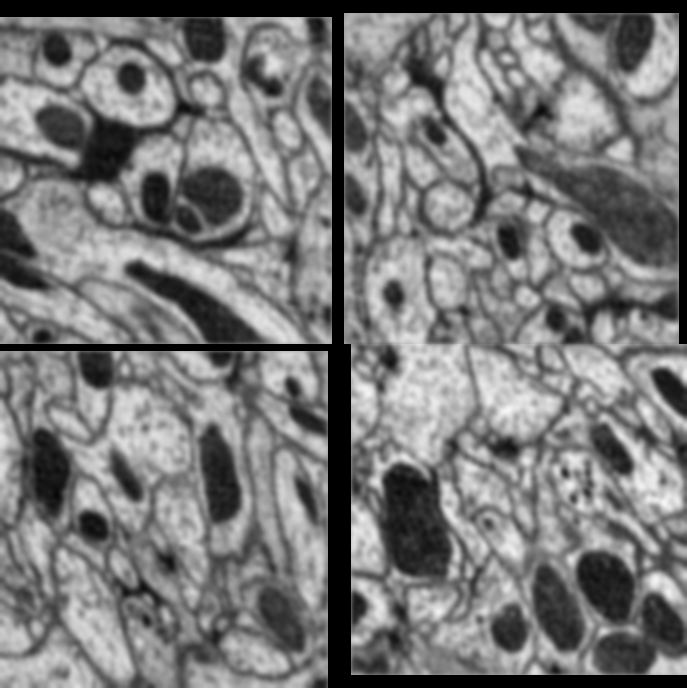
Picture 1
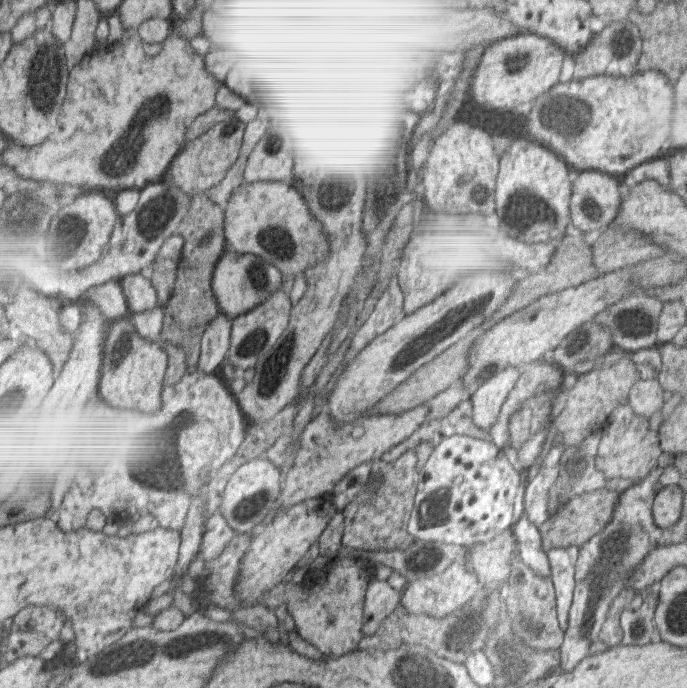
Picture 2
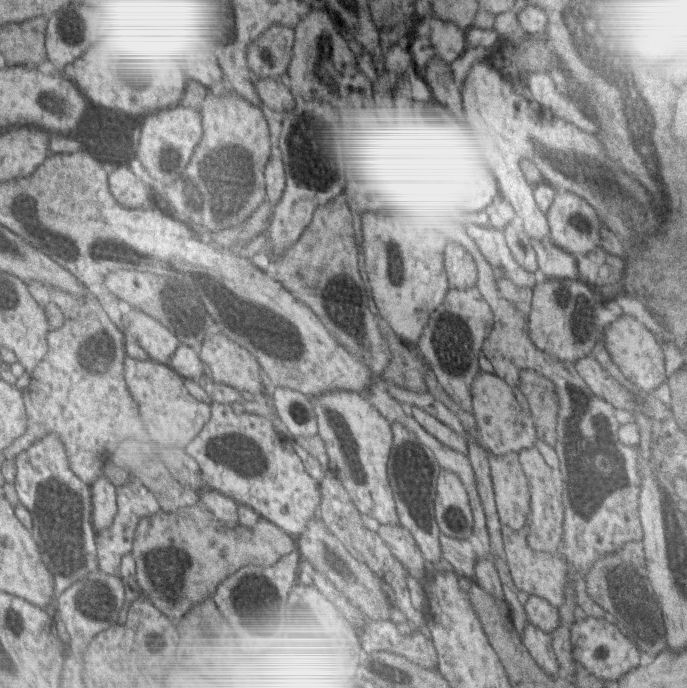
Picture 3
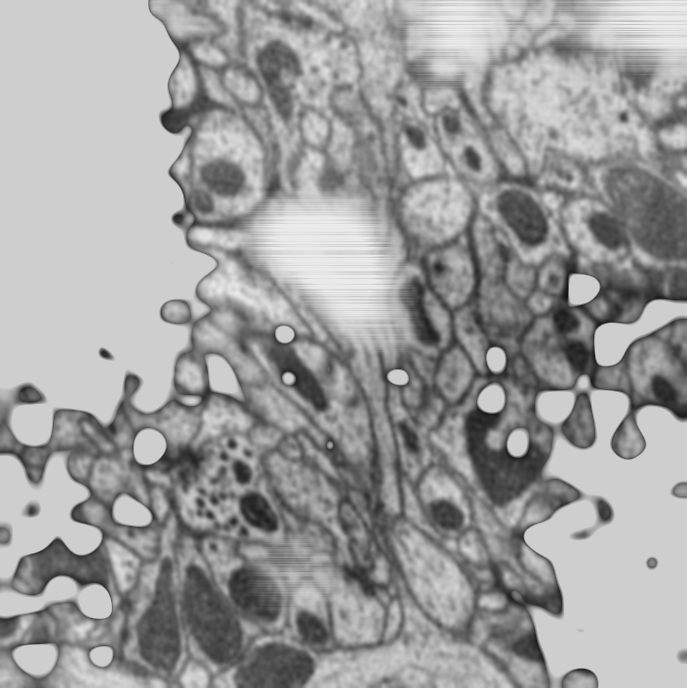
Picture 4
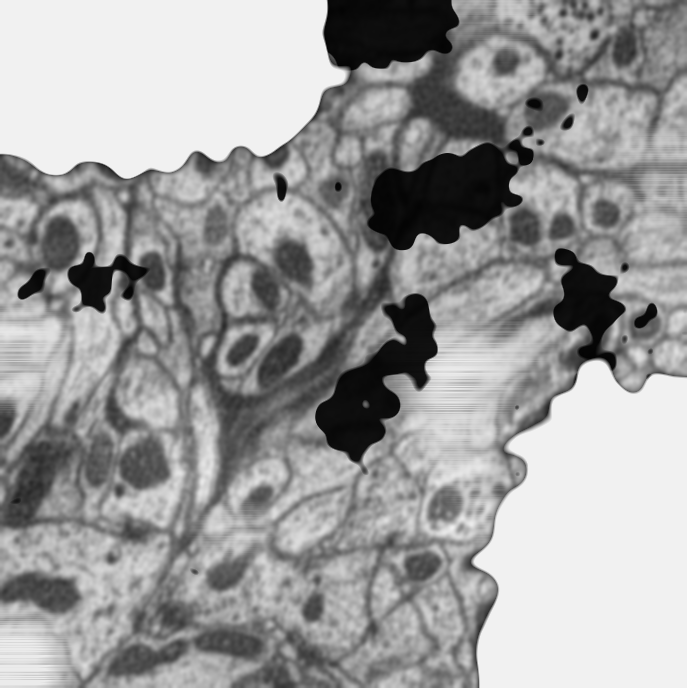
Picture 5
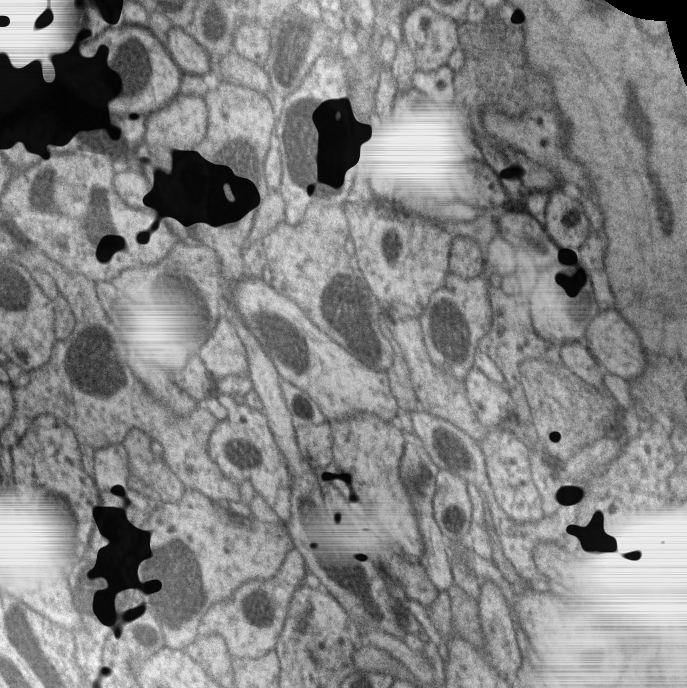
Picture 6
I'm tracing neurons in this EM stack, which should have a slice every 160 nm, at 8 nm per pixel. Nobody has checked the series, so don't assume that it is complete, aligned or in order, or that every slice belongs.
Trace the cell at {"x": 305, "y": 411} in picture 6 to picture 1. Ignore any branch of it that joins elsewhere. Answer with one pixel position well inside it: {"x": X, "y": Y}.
{"x": 654, "y": 421}

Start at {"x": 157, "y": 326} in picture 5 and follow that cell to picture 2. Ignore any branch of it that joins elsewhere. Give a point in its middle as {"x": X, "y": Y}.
{"x": 140, "y": 294}

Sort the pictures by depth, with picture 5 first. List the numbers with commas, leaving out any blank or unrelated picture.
5, 2, 4, 1, 3, 6

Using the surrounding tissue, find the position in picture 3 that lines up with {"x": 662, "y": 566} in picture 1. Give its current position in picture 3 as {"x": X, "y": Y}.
{"x": 312, "y": 580}

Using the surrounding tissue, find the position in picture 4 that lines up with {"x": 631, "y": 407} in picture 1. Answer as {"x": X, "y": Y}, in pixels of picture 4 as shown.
{"x": 281, "y": 421}

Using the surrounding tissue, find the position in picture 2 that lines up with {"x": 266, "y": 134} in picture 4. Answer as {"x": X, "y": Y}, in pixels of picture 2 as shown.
{"x": 420, "y": 134}

